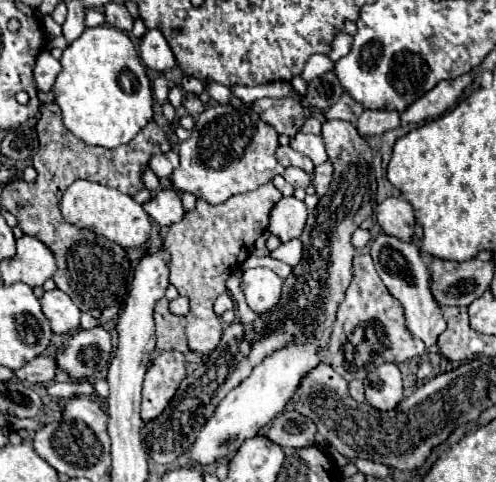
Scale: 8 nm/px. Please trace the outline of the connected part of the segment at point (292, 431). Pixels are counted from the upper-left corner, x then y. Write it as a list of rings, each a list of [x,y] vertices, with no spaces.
[[[285,410],[283,414],[279,414],[267,432],[267,436],[275,444],[291,448],[313,446],[315,434],[317,434],[315,424],[303,414],[297,414],[297,410]]]

